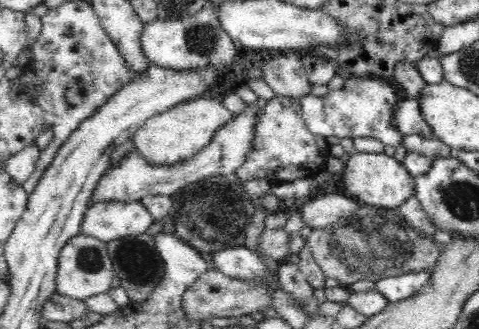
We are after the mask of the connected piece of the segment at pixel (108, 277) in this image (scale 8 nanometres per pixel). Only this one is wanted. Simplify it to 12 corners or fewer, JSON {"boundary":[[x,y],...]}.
{"boundary":[[73,237],[59,255],[57,293],[77,301],[109,293],[109,245]]}

